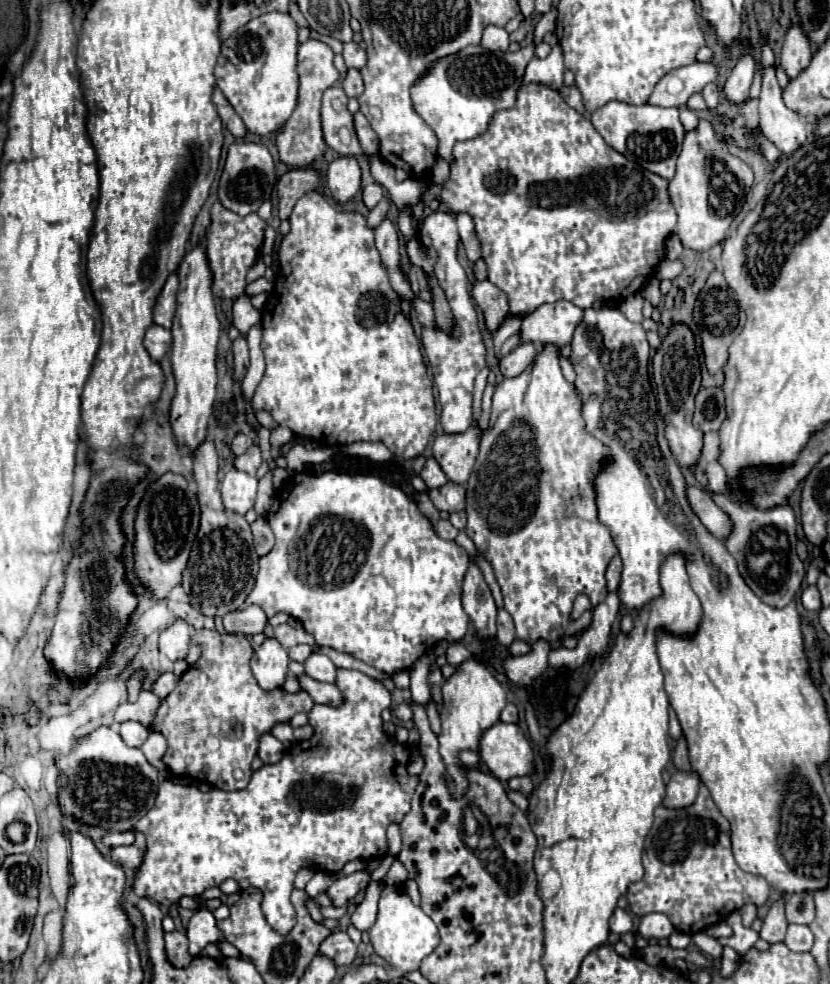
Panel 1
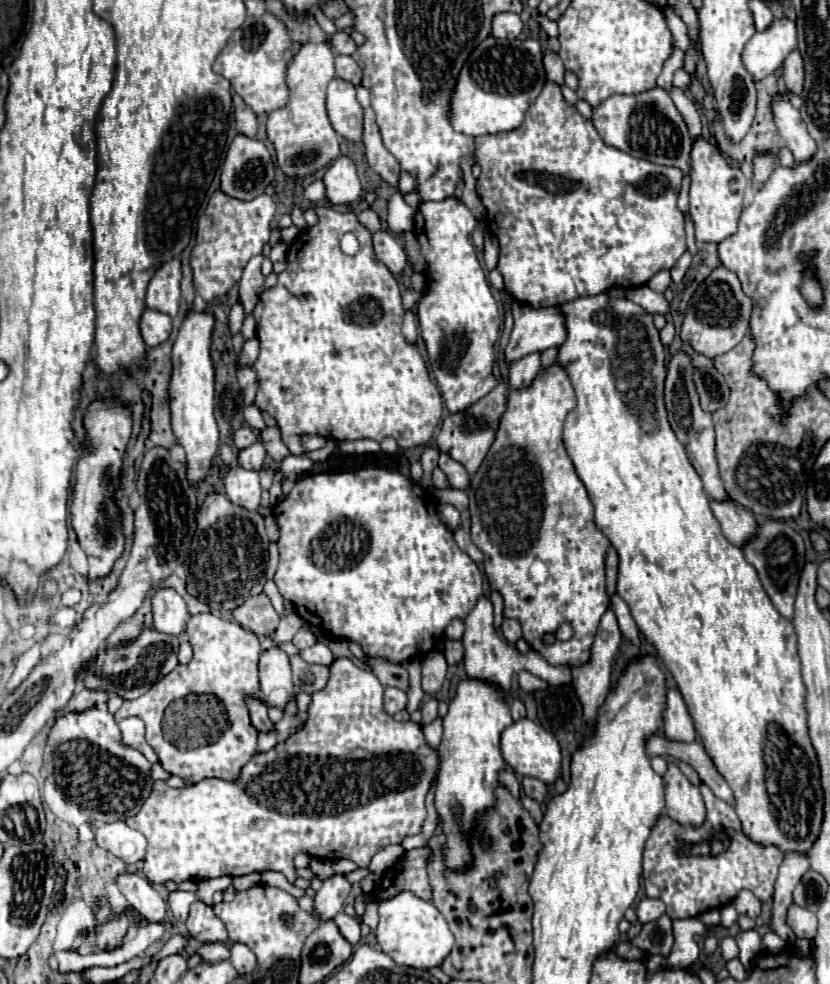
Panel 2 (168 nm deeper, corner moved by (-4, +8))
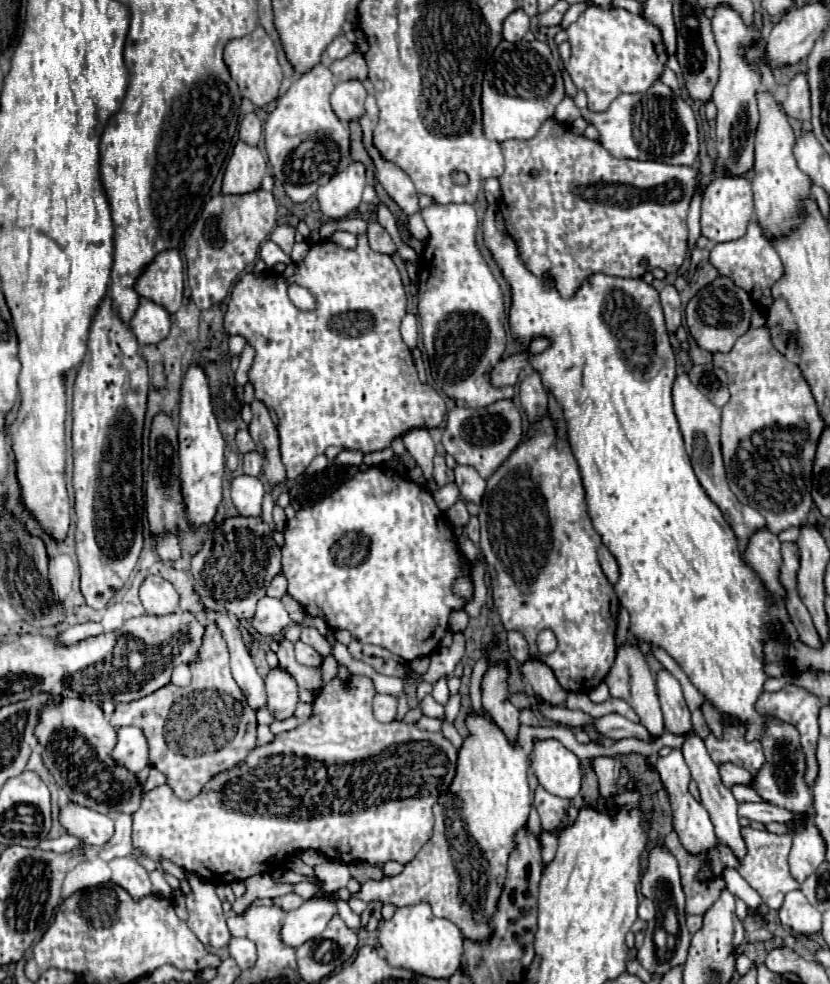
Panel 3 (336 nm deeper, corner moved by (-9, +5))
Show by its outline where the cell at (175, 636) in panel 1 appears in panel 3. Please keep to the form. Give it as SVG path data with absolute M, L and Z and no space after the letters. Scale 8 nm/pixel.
M149 575L141 585L141 601L149 615L171 615L179 611L179 593L175 587L155 575Z

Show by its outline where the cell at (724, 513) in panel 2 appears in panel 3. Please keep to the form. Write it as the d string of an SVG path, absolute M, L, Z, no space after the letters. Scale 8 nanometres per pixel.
M761 529L749 537L743 557L759 573L759 577L771 589L775 599L781 601L785 591L779 583L779 565L781 565L779 547L781 547L781 541L777 539L777 535L771 533L769 529Z

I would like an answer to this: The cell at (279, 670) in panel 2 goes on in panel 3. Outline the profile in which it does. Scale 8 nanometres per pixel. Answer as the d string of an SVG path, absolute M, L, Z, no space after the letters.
M275 667L265 677L267 689L267 709L275 719L285 719L295 713L297 707L297 683L295 679L281 667Z

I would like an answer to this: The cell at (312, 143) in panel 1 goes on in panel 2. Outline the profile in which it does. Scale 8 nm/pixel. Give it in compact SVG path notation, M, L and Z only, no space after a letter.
M304 44L294 56L286 72L286 86L290 90L288 104L268 114L266 134L274 144L280 170L294 180L304 180L326 168L340 156L338 134L326 116L326 86L334 78L334 54L328 44Z

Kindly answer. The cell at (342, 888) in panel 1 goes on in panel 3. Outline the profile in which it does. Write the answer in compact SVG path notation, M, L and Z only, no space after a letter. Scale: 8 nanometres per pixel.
M329 891L317 899L307 899L299 909L289 911L281 925L281 939L289 947L299 947L309 939L315 939L337 915L337 891Z

